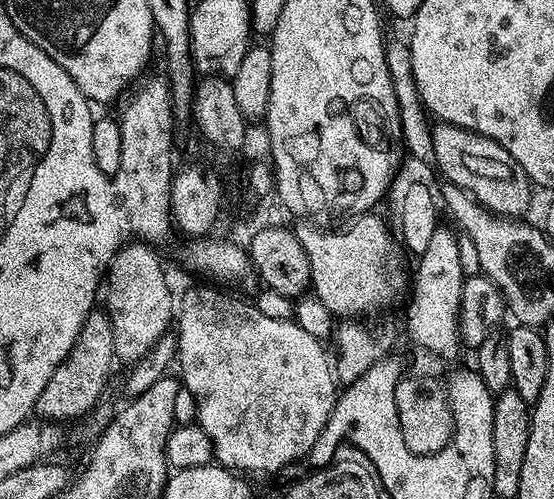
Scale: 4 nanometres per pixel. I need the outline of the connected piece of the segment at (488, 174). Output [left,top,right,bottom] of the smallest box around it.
[431,123,533,218]

